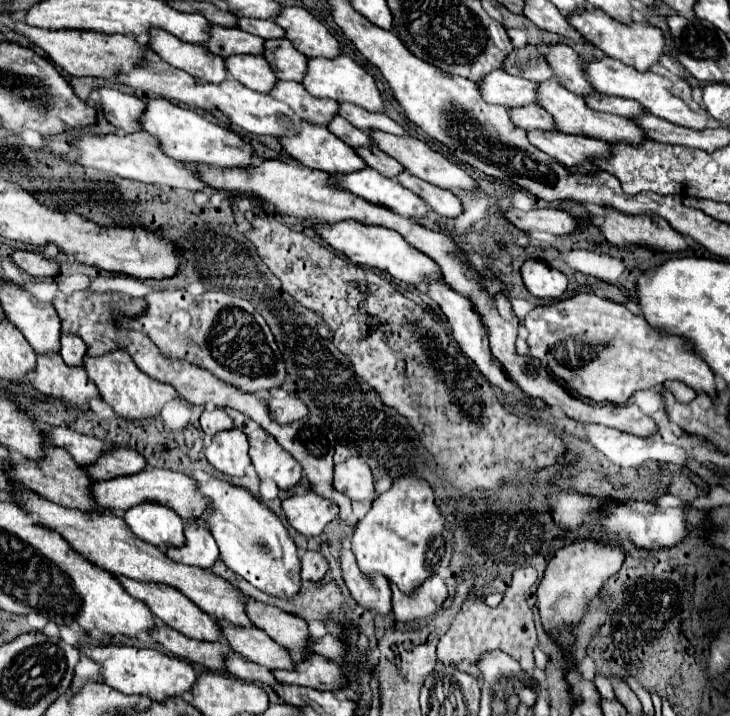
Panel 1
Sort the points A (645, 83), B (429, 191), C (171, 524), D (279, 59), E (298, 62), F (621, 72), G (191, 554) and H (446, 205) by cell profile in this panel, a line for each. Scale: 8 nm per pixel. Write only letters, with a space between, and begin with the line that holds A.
A F
B H
C
D E
G

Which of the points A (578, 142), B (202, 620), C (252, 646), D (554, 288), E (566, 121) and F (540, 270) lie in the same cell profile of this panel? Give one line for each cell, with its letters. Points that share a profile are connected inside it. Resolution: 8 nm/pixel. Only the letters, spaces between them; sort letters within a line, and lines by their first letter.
A
B
C
D F
E

